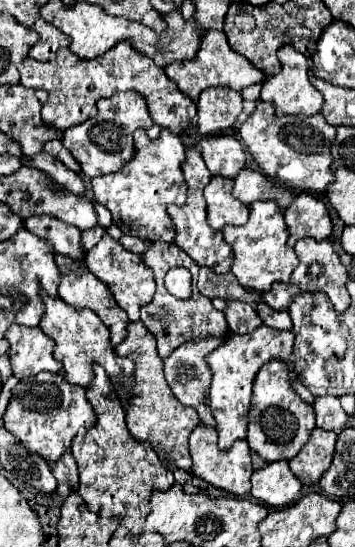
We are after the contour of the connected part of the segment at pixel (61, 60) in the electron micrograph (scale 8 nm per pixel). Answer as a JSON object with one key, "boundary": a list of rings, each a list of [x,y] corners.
{"boundary":[[[118,42],[106,54],[92,60],[82,60],[68,48],[60,48],[56,58],[48,62],[26,58],[20,66],[20,84],[48,92],[48,100],[42,104],[42,122],[48,128],[56,128],[58,132],[92,118],[96,114],[96,102],[120,90],[134,90],[142,94],[146,98],[152,120],[174,134],[184,132],[196,116],[196,104],[188,98],[188,94],[184,94],[178,84],[166,76],[164,68],[156,66],[152,58],[134,50],[130,42]]]}

